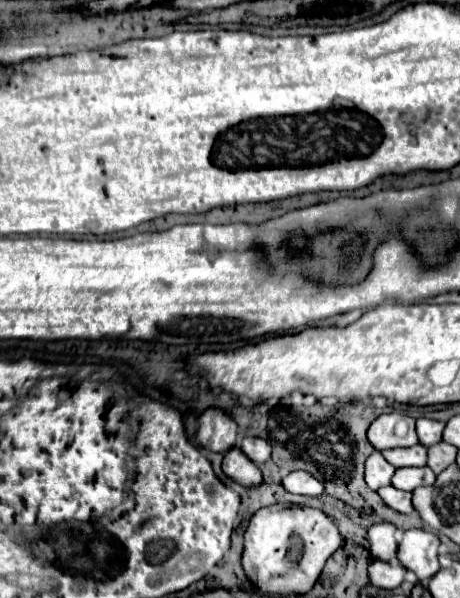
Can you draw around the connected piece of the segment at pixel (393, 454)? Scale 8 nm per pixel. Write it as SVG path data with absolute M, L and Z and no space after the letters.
M420 443L408 449L386 449L382 451L382 455L396 469L398 467L424 467L428 461L428 451Z

